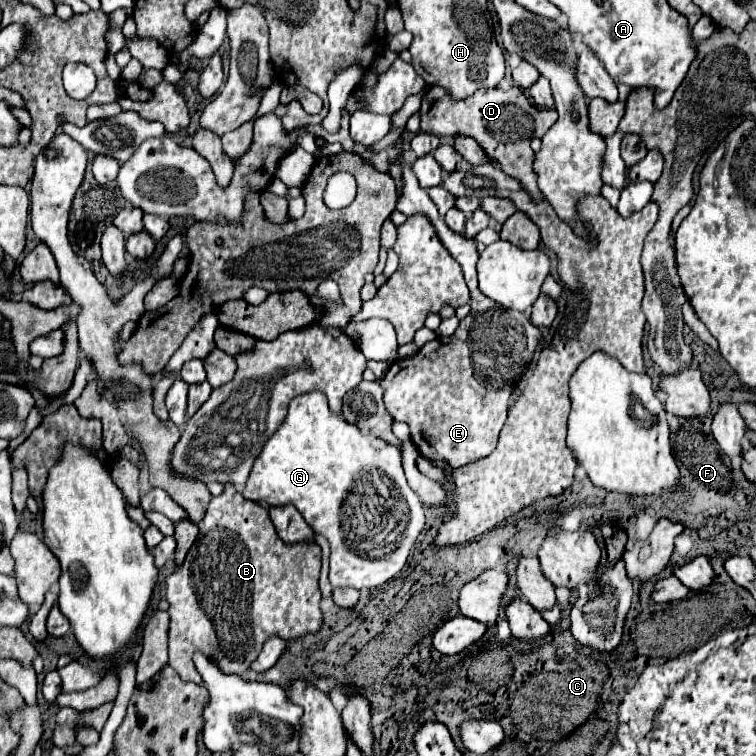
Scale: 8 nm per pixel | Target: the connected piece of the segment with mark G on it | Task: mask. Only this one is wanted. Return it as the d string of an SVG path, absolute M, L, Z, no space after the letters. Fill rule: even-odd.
M309 392L291 400L285 422L275 436L269 438L269 444L265 444L261 456L253 464L243 496L269 506L293 504L305 516L307 524L329 540L329 582L333 588L377 588L397 576L425 526L423 504L407 484L399 450L373 434L363 436L359 428L347 424L341 414L331 412L323 392ZM351 494L357 494L357 502L347 502Z

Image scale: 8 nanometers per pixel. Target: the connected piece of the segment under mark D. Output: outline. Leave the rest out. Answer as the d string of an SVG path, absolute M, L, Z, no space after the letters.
M431 86L423 94L419 114L421 114L423 132L445 136L445 138L455 138L455 136L475 138L477 144L489 154L489 158L501 164L505 174L519 180L519 184L533 198L535 204L545 200L543 192L537 186L537 174L533 170L535 152L531 150L531 140L543 138L545 132L555 124L557 112L553 108L545 110L545 108L533 106L519 86L513 86L509 90L481 88L473 96L457 104L449 100L449 94L443 88Z

